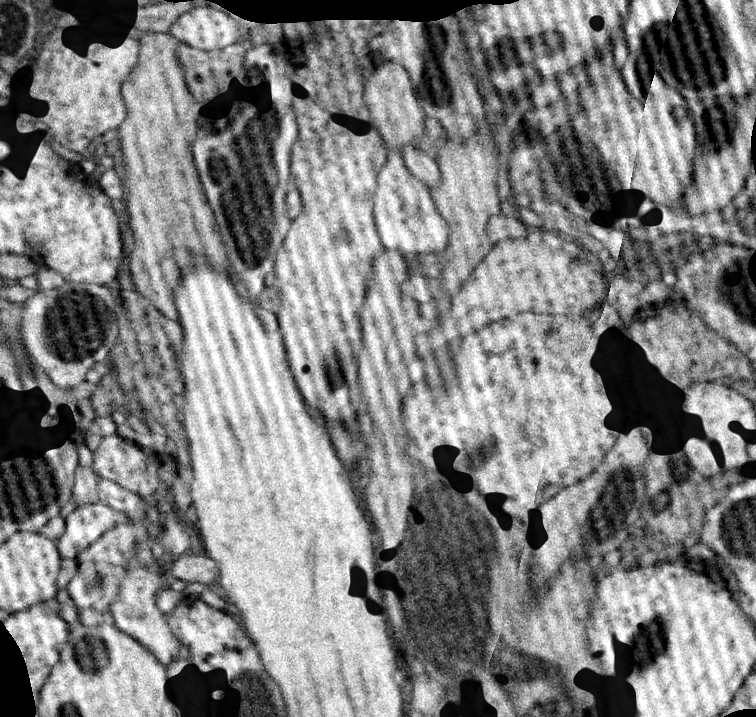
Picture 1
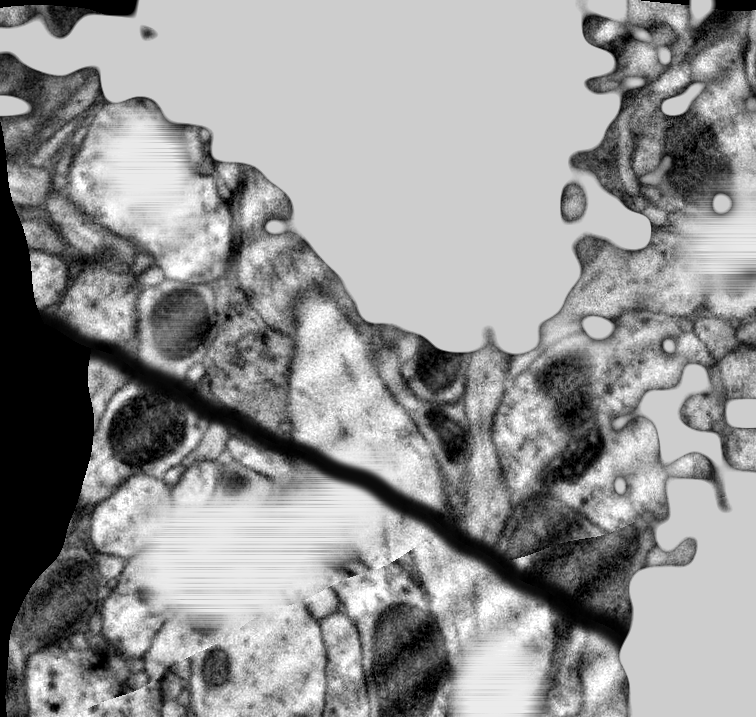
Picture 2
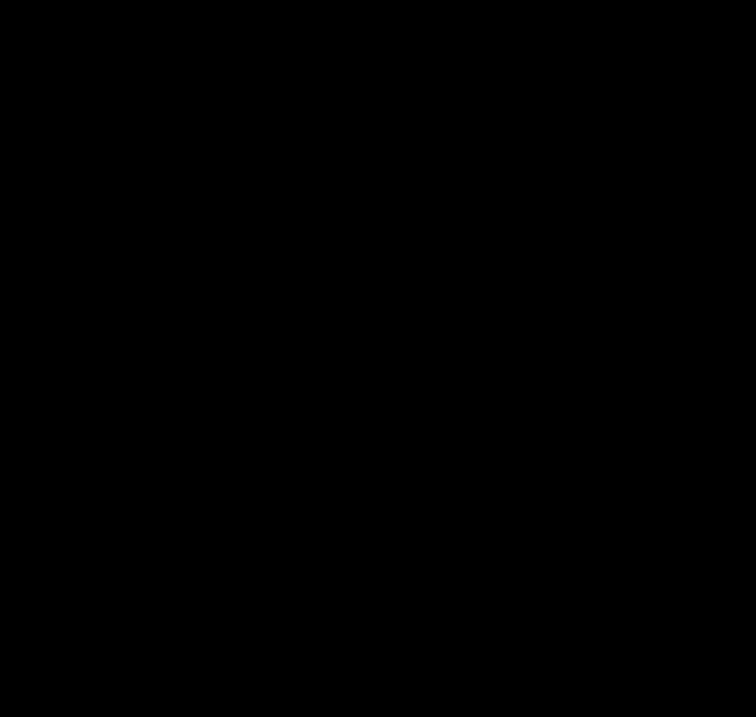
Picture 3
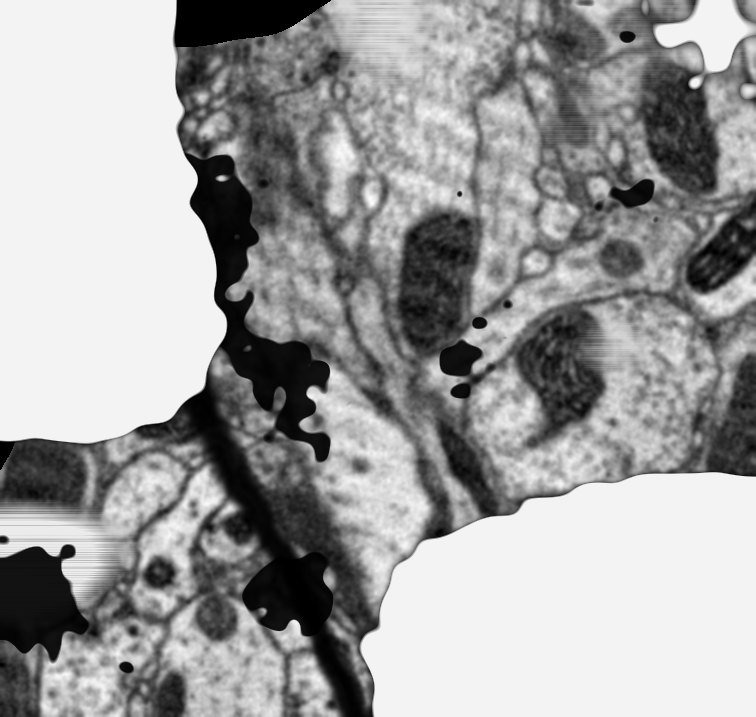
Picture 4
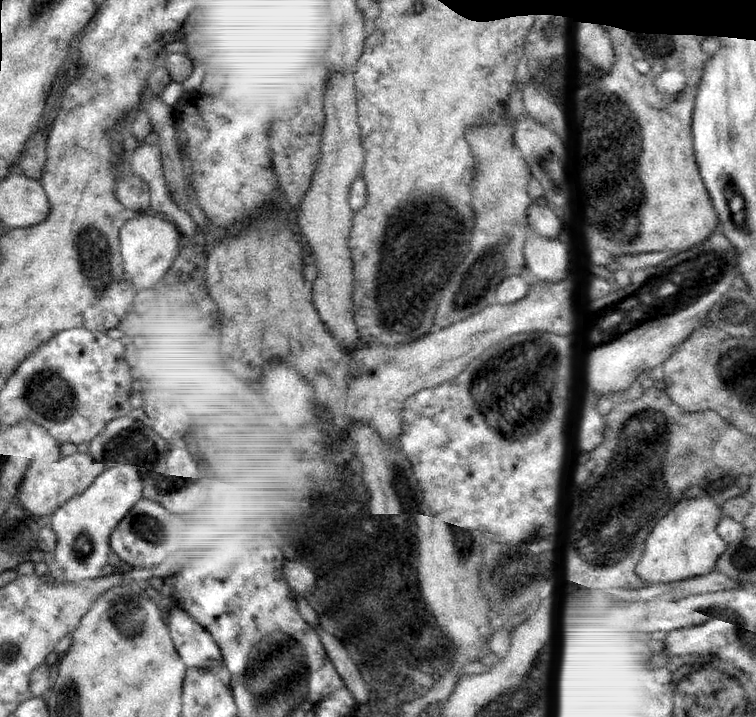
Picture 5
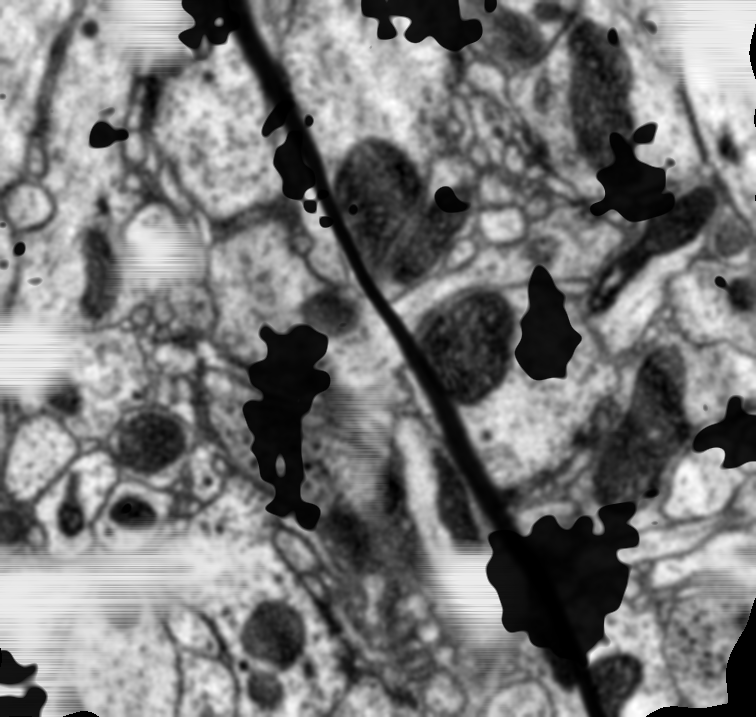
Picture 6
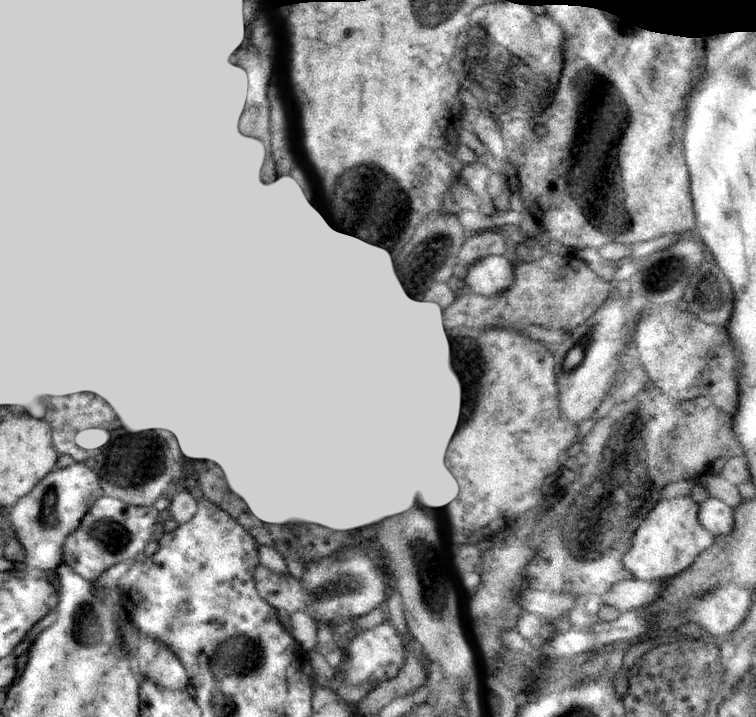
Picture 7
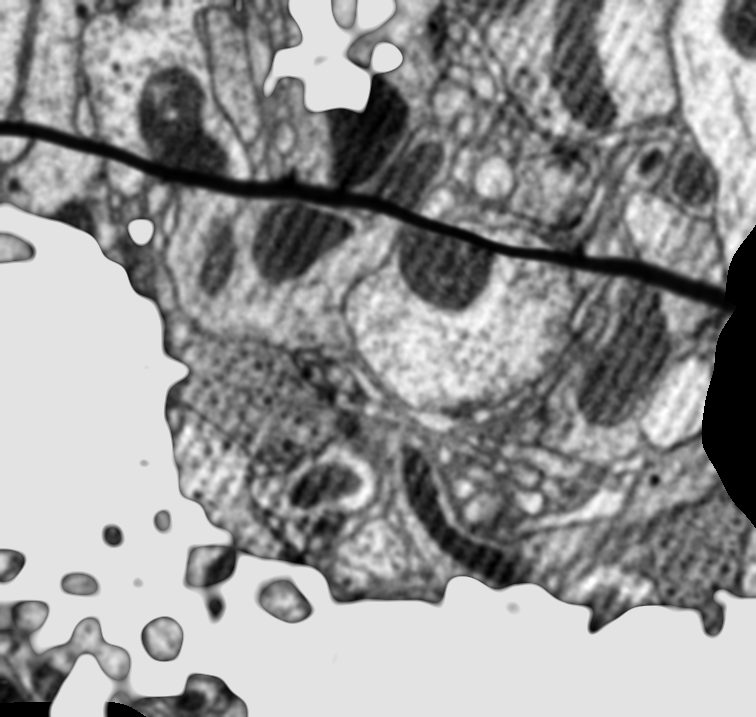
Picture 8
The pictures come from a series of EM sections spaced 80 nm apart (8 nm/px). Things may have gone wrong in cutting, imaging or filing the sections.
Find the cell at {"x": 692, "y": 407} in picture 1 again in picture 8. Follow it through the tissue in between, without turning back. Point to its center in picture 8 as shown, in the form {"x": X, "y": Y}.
{"x": 687, "y": 401}

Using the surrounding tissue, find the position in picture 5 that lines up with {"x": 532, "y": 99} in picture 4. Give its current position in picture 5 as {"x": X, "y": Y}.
{"x": 521, "y": 126}

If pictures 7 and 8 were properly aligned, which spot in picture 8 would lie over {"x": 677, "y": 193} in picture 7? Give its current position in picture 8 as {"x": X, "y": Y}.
{"x": 659, "y": 79}

